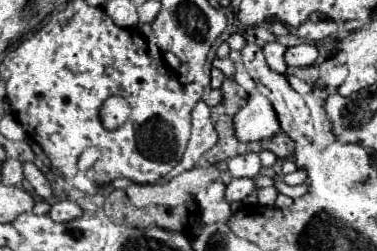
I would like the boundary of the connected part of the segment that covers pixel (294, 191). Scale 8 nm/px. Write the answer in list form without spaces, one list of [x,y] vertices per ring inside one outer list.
[[[275,178],[275,188],[277,188],[277,192],[281,192],[281,194],[293,198],[293,200],[305,194],[305,186],[287,186],[287,184],[285,184],[283,180],[279,180],[279,178]]]

